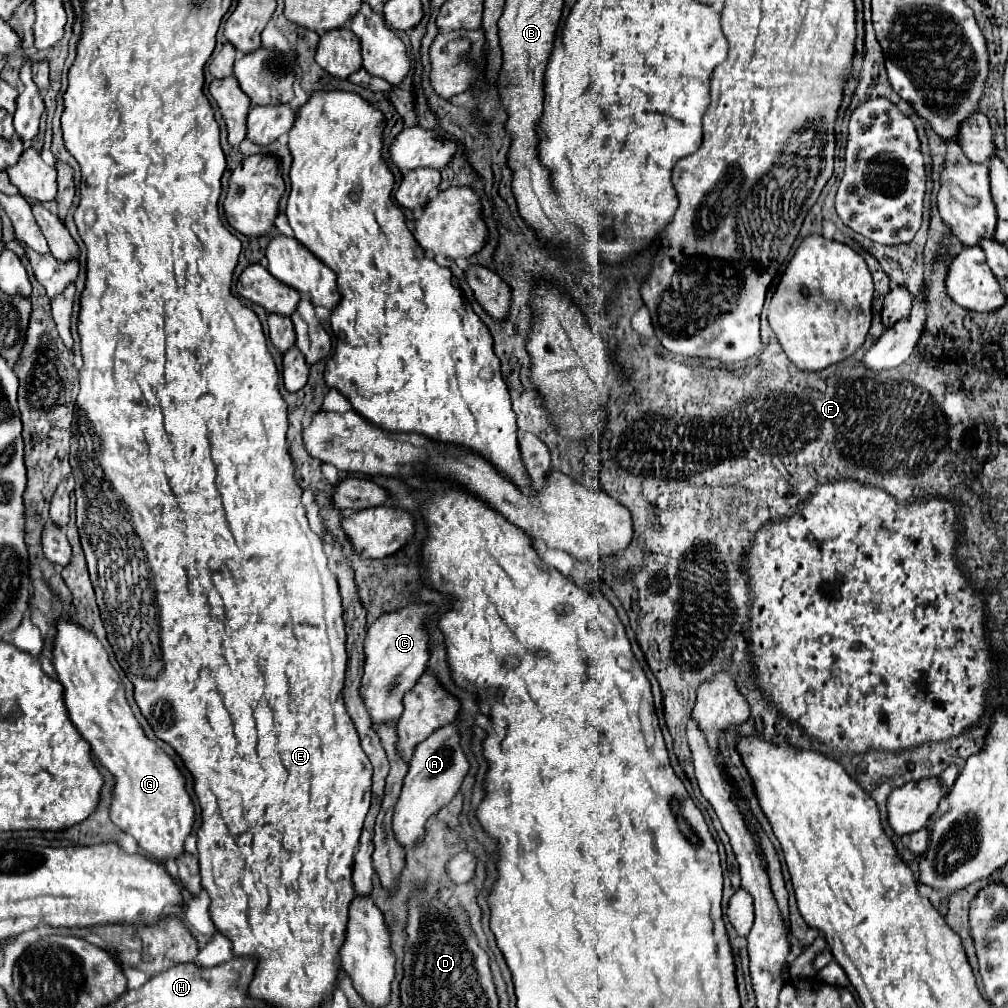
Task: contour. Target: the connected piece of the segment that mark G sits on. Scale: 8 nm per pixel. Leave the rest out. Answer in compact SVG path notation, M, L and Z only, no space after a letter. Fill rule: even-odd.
M59 620L57 624L57 638L55 638L55 648L53 648L53 668L59 676L59 682L63 684L63 700L69 710L71 722L75 724L77 732L89 742L91 754L95 760L107 768L113 778L113 794L111 794L111 806L109 806L109 816L117 824L119 830L131 834L139 846L143 848L145 854L149 854L157 862L165 862L167 858L177 858L181 854L183 842L189 836L193 822L195 822L195 808L193 802L185 790L185 780L171 756L161 750L153 740L149 740L137 722L137 718L131 712L131 706L125 698L125 686L115 672L115 668L109 662L107 652L103 650L101 642L93 636L93 632L85 630L79 624L73 624L71 620Z

